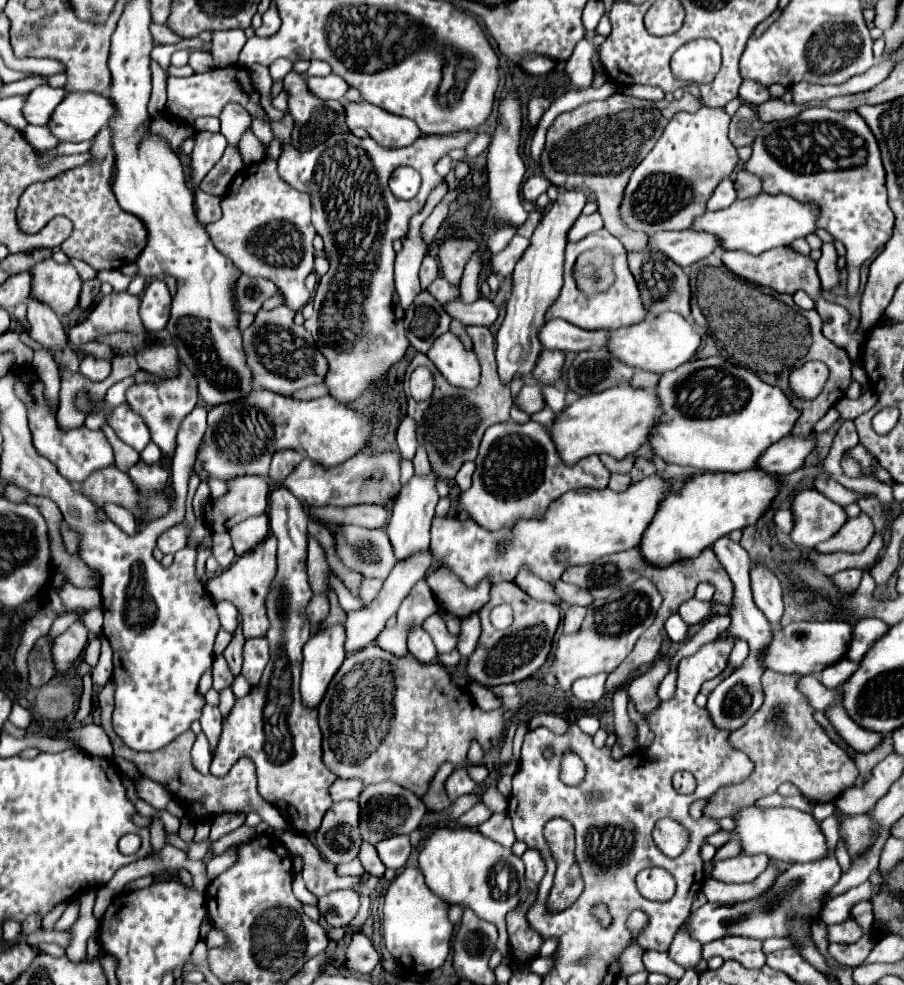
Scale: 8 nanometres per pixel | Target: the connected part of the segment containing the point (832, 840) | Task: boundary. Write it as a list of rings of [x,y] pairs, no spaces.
[[[832,815],[832,817],[828,817],[828,819],[824,819],[822,823],[820,823],[820,827],[822,827],[822,831],[824,831],[824,835],[826,835],[826,839],[828,839],[828,847],[836,847],[836,843],[838,843],[838,839],[840,839],[840,835],[838,835],[838,819]]]

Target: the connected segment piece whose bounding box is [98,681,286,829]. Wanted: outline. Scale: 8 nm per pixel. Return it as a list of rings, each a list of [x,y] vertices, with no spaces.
[[[108,681],[100,695],[98,695],[98,703],[100,703],[100,719],[102,719],[102,729],[106,731],[106,735],[112,741],[114,747],[114,755],[116,757],[124,757],[128,761],[134,761],[134,765],[138,767],[140,773],[148,775],[150,779],[158,781],[168,793],[170,797],[184,809],[184,815],[192,821],[202,821],[202,819],[210,819],[212,815],[220,815],[224,811],[230,813],[252,813],[256,811],[262,821],[266,821],[272,829],[284,829],[286,821],[282,819],[282,815],[276,811],[276,807],[272,807],[268,801],[264,801],[260,797],[260,793],[256,791],[256,767],[250,759],[242,757],[236,761],[236,765],[228,771],[226,777],[212,777],[212,775],[200,775],[194,767],[192,767],[192,759],[190,759],[190,749],[194,743],[194,733],[188,729],[184,735],[178,735],[172,743],[168,743],[166,747],[162,747],[160,751],[152,751],[152,753],[140,753],[140,751],[132,751],[130,747],[126,747],[122,743],[122,739],[114,733],[110,717],[112,717],[112,709],[114,709],[114,687],[112,681]]]

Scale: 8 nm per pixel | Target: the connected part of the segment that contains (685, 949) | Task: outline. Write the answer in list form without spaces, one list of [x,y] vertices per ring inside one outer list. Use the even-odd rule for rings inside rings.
[[[682,927],[674,941],[672,941],[672,947],[668,951],[670,959],[674,959],[678,965],[682,965],[684,969],[694,969],[698,965],[698,961],[702,959],[700,957],[700,951],[702,951],[702,943],[696,943],[696,939],[692,939],[686,931],[686,927]]]

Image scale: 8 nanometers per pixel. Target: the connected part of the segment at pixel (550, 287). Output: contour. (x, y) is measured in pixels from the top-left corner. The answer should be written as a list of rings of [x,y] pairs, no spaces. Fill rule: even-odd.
[[[562,189],[552,205],[552,209],[544,215],[542,223],[536,227],[530,247],[518,261],[512,279],[512,297],[508,301],[506,317],[500,325],[496,335],[496,361],[498,361],[498,375],[504,385],[510,385],[514,375],[528,377],[538,363],[542,343],[538,339],[540,327],[544,327],[546,311],[552,301],[558,297],[562,289],[562,267],[564,267],[564,249],[566,249],[566,233],[578,219],[586,205],[586,195],[582,191],[566,191]]]

